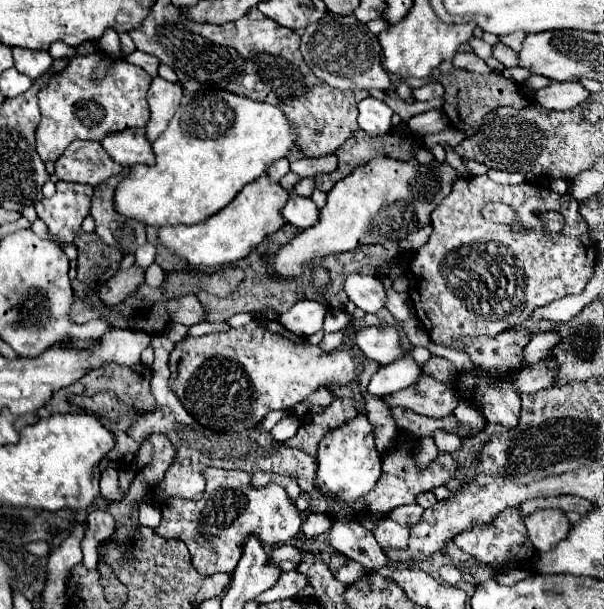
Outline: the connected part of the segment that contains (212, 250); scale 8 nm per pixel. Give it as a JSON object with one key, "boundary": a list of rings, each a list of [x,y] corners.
{"boundary":[[[266,173],[246,185],[232,203],[228,203],[222,211],[208,217],[204,223],[196,225],[176,225],[176,227],[160,227],[158,239],[170,253],[186,259],[190,267],[214,271],[224,263],[236,263],[246,257],[252,249],[256,249],[266,235],[276,233],[282,225],[282,207],[288,201],[290,193],[282,189],[280,183],[272,181]]]}

